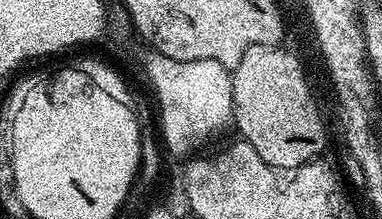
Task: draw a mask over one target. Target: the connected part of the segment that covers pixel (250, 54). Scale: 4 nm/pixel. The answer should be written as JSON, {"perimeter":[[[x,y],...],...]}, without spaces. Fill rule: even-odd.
{"perimeter":[[[252,45],[246,52],[243,53],[237,67],[232,71],[232,87],[233,87],[233,122],[238,127],[241,135],[239,135],[245,142],[248,142],[255,152],[258,153],[262,161],[268,165],[273,165],[275,168],[297,168],[298,165],[306,164],[313,159],[321,156],[326,145],[326,129],[318,109],[318,105],[314,99],[314,95],[310,89],[310,85],[304,75],[304,71],[300,65],[299,59],[290,51],[282,49],[283,47],[268,47],[262,45]]]}

